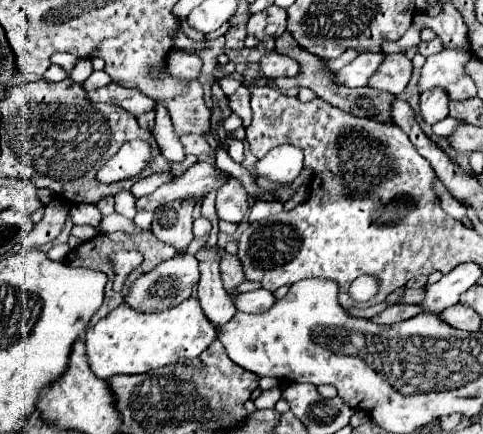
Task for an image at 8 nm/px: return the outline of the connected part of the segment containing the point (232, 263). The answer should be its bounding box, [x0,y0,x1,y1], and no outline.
[220,253,246,301]

